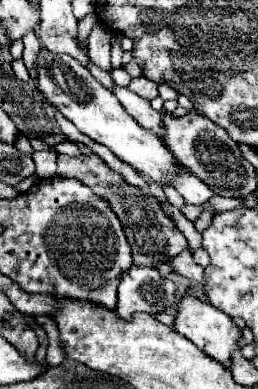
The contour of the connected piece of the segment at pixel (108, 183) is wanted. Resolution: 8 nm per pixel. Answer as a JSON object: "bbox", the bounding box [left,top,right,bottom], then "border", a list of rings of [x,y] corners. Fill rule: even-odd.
{"bbox":[58,157,188,267],"border":[[[58,157],[58,175],[60,177],[74,177],[78,181],[82,181],[84,185],[88,185],[90,189],[94,189],[94,193],[106,197],[106,201],[110,201],[110,207],[114,209],[114,213],[118,215],[118,219],[124,225],[124,233],[128,237],[128,243],[132,247],[132,259],[134,265],[150,265],[150,267],[158,267],[162,265],[162,261],[166,261],[168,257],[174,257],[182,251],[188,249],[188,241],[186,237],[174,227],[174,223],[164,215],[160,203],[146,195],[142,189],[128,185],[122,175],[118,175],[116,171],[112,171],[100,157]]]}

